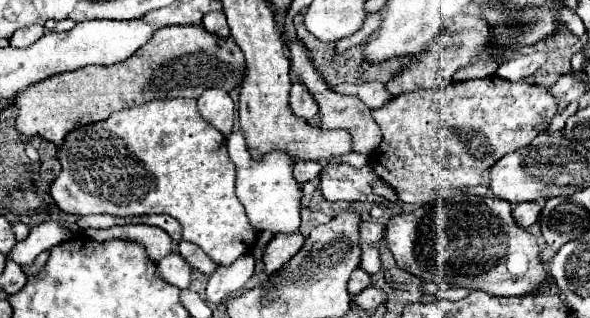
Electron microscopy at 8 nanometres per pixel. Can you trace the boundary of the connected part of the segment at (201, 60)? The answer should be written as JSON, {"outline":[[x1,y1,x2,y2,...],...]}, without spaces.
{"outline":[[202,25,164,27,154,33,150,43,122,63,110,67,82,67,28,87,16,99,16,107,20,109,16,131,22,135,40,135,60,147,64,137,76,127,102,121,124,107,136,107,164,97,198,99,202,91,212,87,232,91,242,85,244,77,244,55,232,37,210,35]]}

